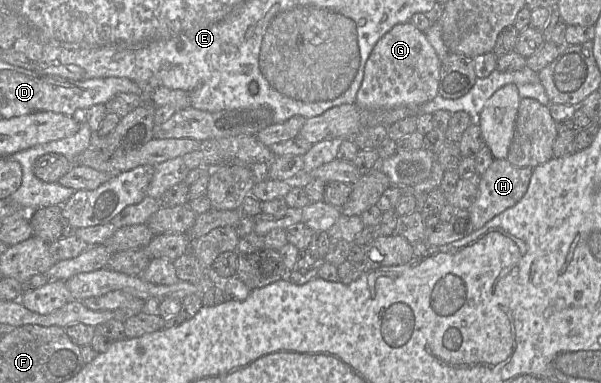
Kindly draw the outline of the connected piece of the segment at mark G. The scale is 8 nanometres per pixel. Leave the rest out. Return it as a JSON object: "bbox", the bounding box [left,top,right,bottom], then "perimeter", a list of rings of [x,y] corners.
{"bbox":[355,21,441,109],"perimeter":[[[410,21],[394,25],[376,43],[364,68],[355,103],[366,109],[421,105],[439,93],[441,60],[425,33]]]}

